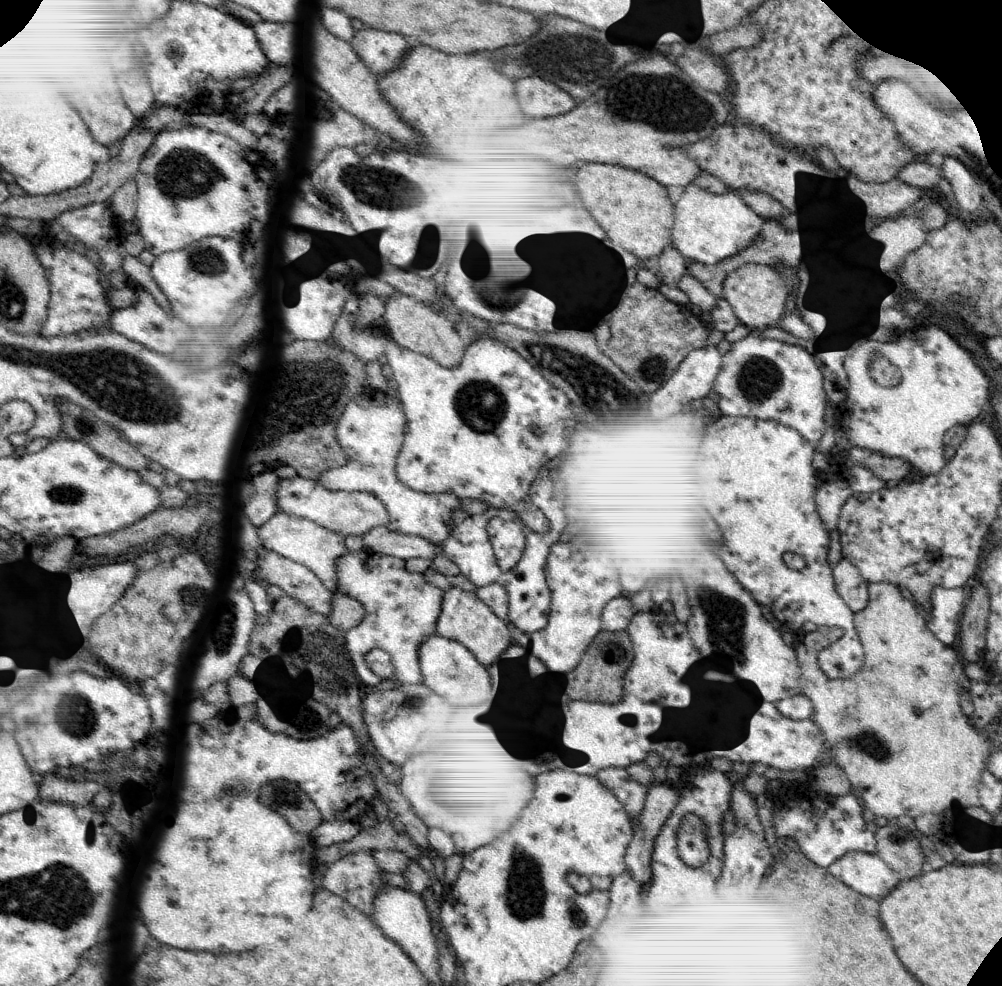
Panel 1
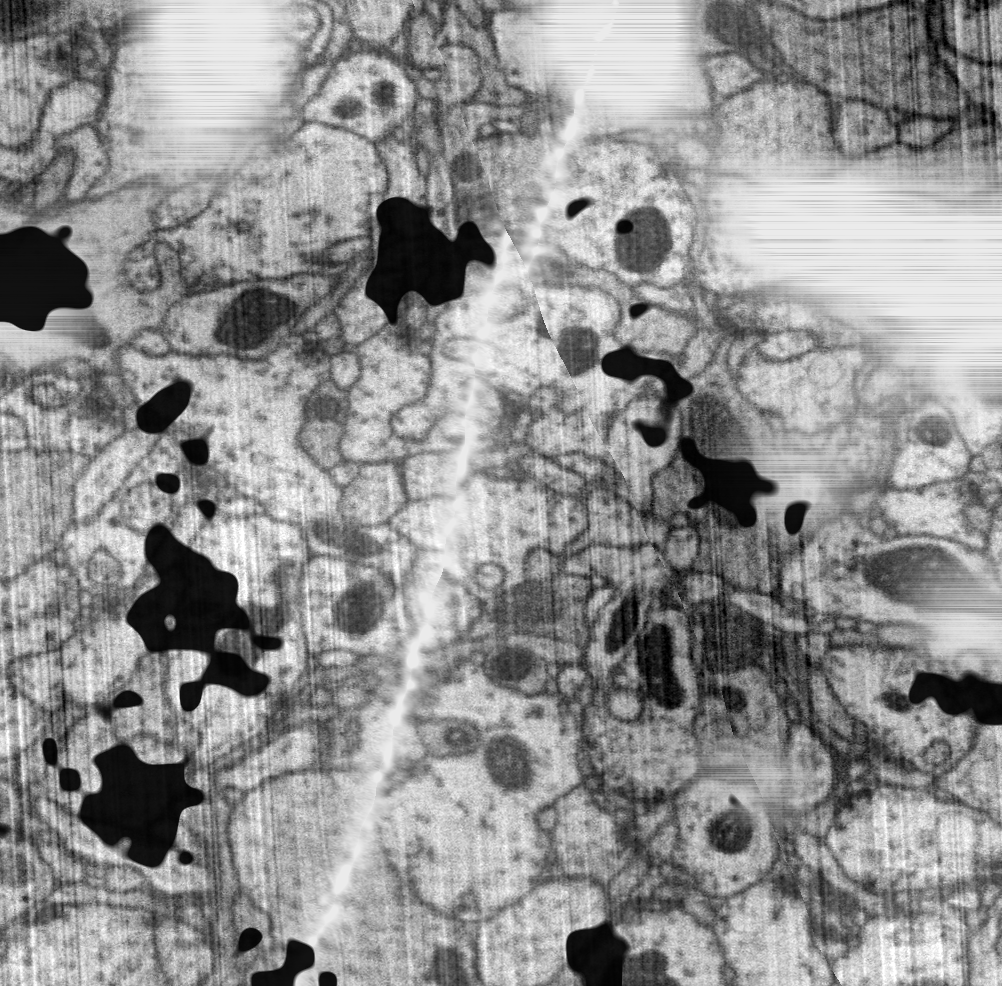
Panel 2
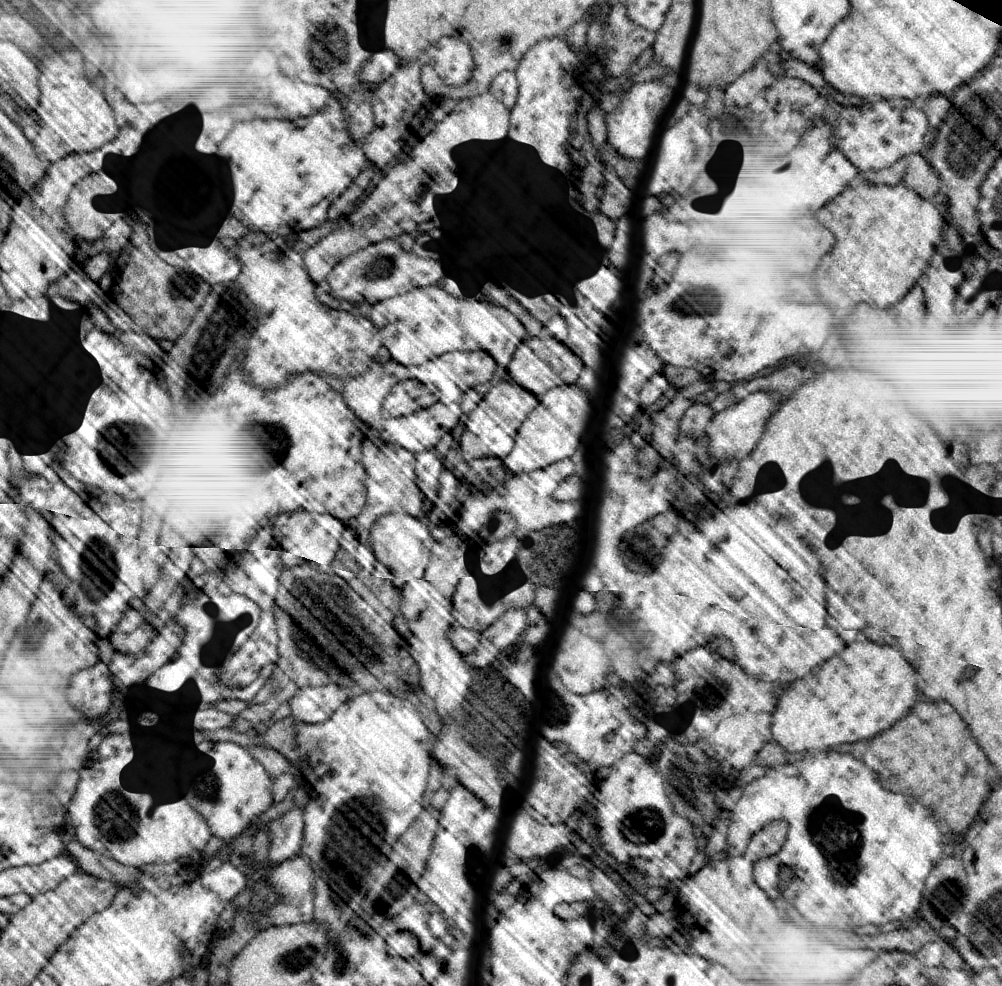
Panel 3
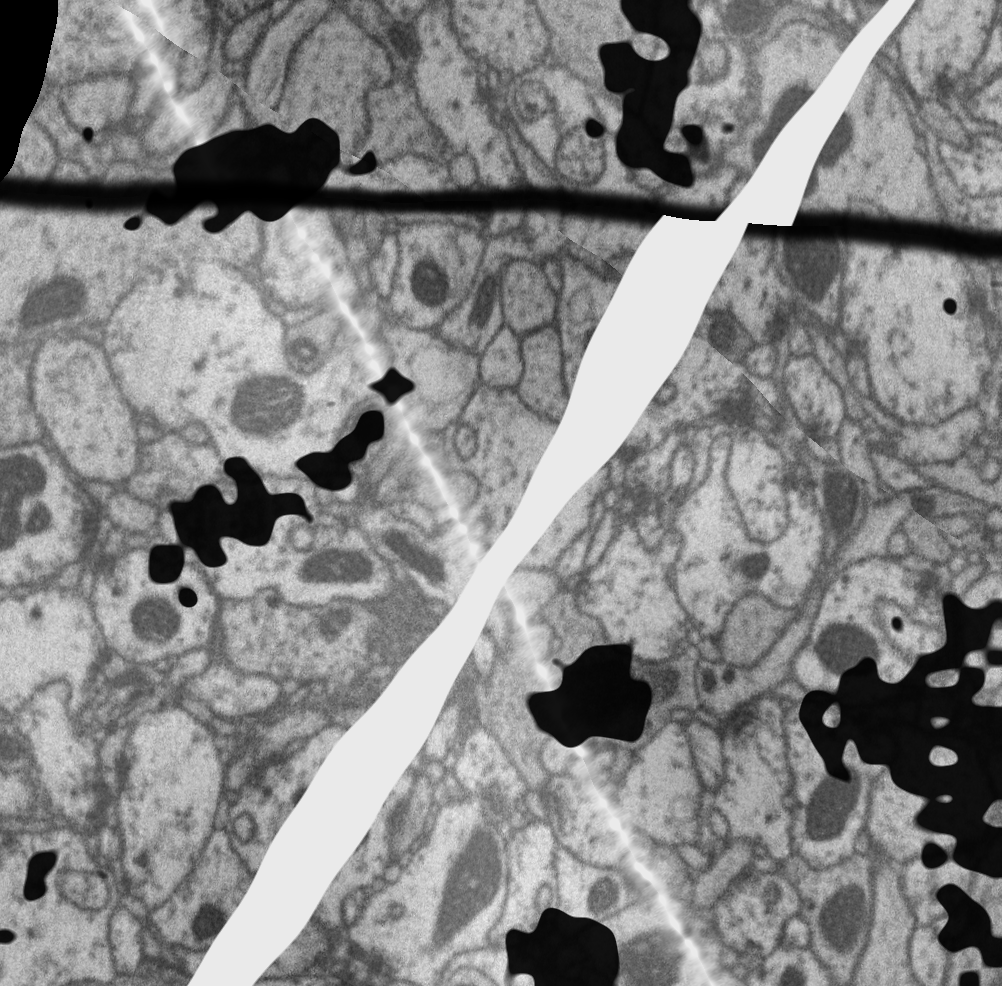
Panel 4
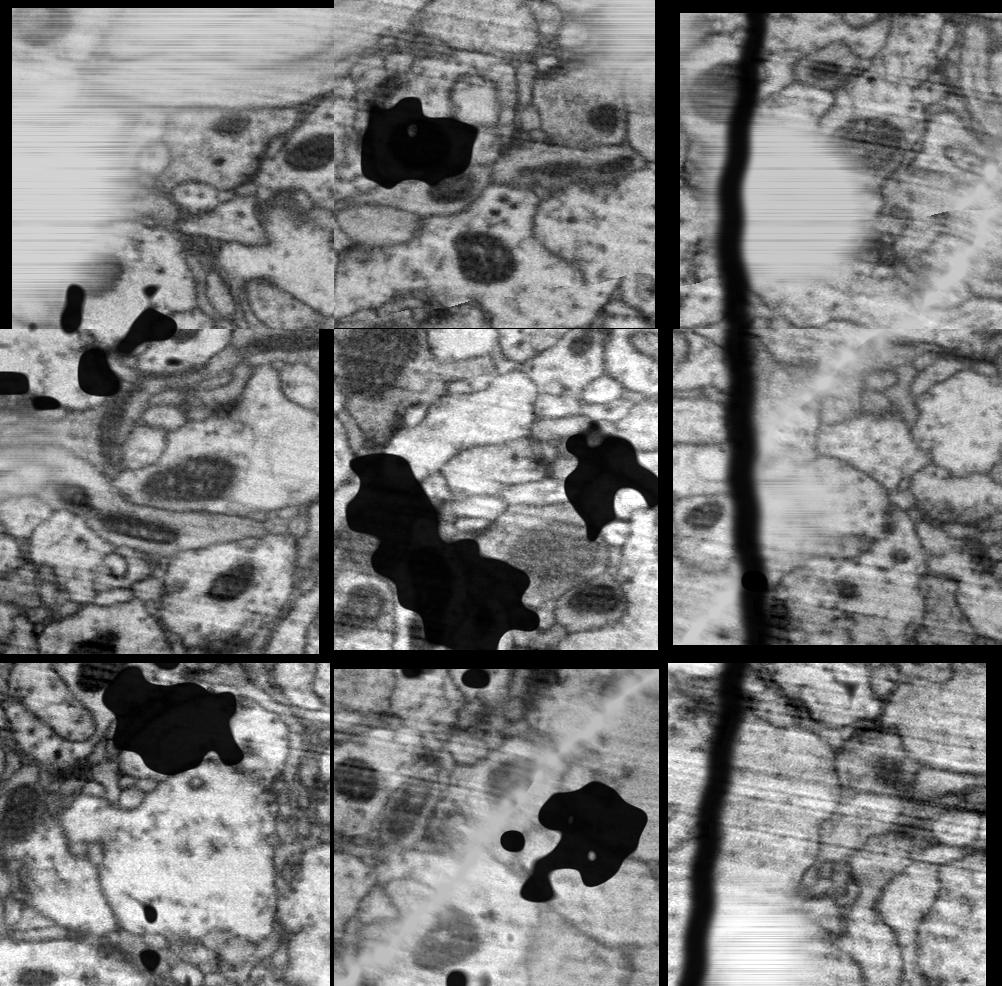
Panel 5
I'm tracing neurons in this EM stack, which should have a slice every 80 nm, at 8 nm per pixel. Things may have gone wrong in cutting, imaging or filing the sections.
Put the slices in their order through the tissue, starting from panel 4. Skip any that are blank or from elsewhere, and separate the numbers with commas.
4, 2, 1, 3, 5

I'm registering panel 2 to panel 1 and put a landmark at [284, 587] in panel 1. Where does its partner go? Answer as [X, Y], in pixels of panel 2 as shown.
[597, 574]

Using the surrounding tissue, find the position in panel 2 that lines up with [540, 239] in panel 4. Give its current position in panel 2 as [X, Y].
[316, 492]

